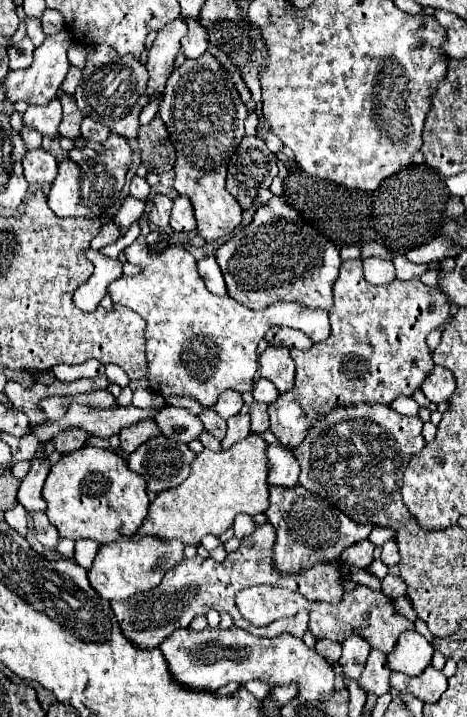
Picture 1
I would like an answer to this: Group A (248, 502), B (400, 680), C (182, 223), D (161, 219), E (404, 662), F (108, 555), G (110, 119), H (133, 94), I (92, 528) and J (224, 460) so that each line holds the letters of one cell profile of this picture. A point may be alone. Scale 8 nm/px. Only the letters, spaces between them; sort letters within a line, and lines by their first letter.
A J
B
C
D
E
F
G H
I

